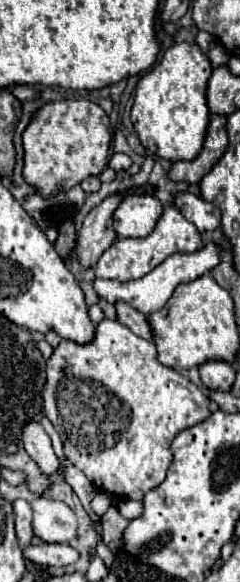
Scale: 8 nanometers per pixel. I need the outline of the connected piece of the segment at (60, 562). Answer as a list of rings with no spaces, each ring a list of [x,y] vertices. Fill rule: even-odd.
[[[40,544],[40,546],[26,546],[24,558],[36,566],[66,566],[78,560],[78,552],[68,544]]]

